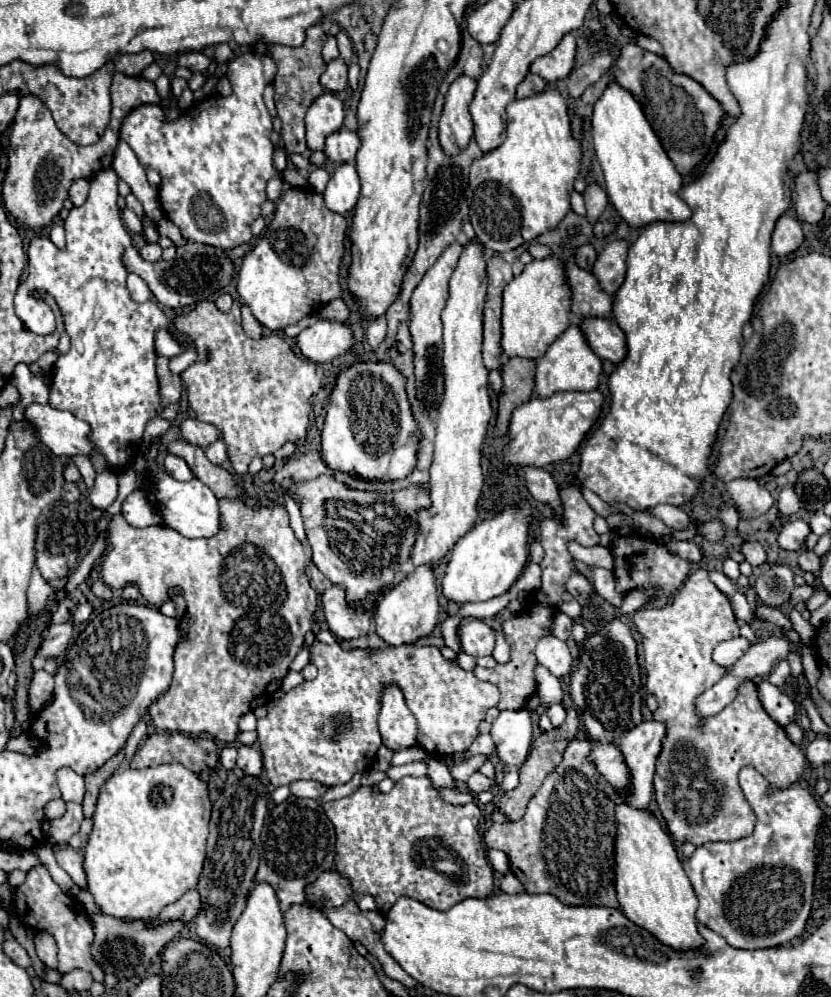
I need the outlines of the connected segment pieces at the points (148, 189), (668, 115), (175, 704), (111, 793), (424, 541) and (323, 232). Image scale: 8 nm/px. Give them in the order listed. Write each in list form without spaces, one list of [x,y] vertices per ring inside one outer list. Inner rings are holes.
[[[119,141],[117,149],[115,149],[113,169],[131,187],[133,195],[141,201],[141,205],[145,207],[145,215],[151,221],[159,221],[163,217],[163,211],[157,201],[157,191],[149,185],[149,181],[145,177],[145,167],[137,161],[137,155],[125,141]]]
[[[629,43],[623,47],[621,57],[613,65],[613,69],[605,73],[599,83],[589,87],[577,99],[577,115],[585,119],[583,123],[585,129],[591,129],[589,115],[593,113],[593,103],[599,99],[601,91],[607,87],[609,81],[617,81],[639,99],[647,115],[647,121],[653,125],[657,137],[661,137],[663,149],[667,151],[669,159],[675,163],[677,171],[683,175],[691,173],[691,169],[709,153],[713,145],[713,135],[719,129],[723,119],[721,105],[697,81],[693,81],[687,75],[673,73],[669,63],[663,57],[651,55],[639,45]]]
[[[221,499],[219,507],[223,515],[221,531],[211,539],[185,539],[175,529],[163,525],[137,529],[131,527],[121,513],[113,515],[107,527],[111,549],[103,559],[101,579],[113,589],[137,583],[147,603],[149,599],[155,599],[157,585],[181,589],[187,601],[187,613],[179,623],[181,641],[175,651],[175,673],[169,691],[149,707],[151,721],[155,727],[165,731],[191,735],[209,733],[213,739],[233,743],[239,735],[239,717],[253,711],[257,705],[271,701],[287,675],[291,661],[303,647],[305,633],[311,631],[313,625],[317,593],[311,589],[305,575],[305,549],[297,541],[283,505],[259,507],[257,511],[245,503]],[[223,581],[233,581],[233,603],[227,599]]]
[[[179,763],[145,769],[115,771],[101,787],[93,815],[93,831],[85,847],[87,889],[105,915],[125,919],[153,919],[165,905],[175,903],[183,893],[195,889],[205,861],[205,841],[209,835],[207,783]]]
[[[469,241],[449,281],[449,301],[443,311],[443,369],[445,391],[437,417],[435,459],[431,465],[429,491],[433,505],[419,511],[421,533],[415,541],[411,561],[415,565],[433,565],[447,555],[477,519],[477,499],[483,489],[481,447],[493,415],[489,401],[487,369],[481,359],[483,343],[483,303],[487,293],[487,269],[479,243]]]
[[[287,189],[277,201],[275,215],[263,239],[259,239],[253,251],[247,253],[243,259],[237,277],[237,293],[241,297],[241,303],[247,305],[257,317],[257,321],[271,331],[283,331],[287,325],[295,325],[303,317],[317,313],[319,309],[323,309],[323,305],[341,297],[339,271],[345,255],[345,237],[347,217],[331,213],[323,203],[321,193],[313,189]]]

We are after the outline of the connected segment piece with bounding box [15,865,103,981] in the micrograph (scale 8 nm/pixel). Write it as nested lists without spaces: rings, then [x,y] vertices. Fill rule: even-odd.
[[[35,865],[29,875],[27,881],[17,887],[15,893],[15,907],[23,919],[23,923],[27,923],[33,929],[39,931],[47,931],[55,937],[57,947],[59,947],[59,971],[73,971],[73,969],[85,969],[93,975],[95,981],[103,981],[103,971],[95,965],[93,957],[91,957],[91,941],[93,941],[93,927],[89,925],[89,917],[83,909],[83,913],[79,911],[79,901],[73,895],[67,895],[49,875],[49,871],[43,865]],[[17,901],[23,901],[25,905],[17,905]]]

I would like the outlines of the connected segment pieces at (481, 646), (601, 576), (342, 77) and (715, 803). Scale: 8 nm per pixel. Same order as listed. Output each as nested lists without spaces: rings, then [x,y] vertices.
[[[473,619],[467,625],[463,625],[459,629],[459,637],[461,637],[461,649],[467,655],[483,657],[493,653],[495,631],[489,625],[485,625],[481,619]]]
[[[593,567],[593,587],[595,587],[597,595],[603,597],[607,603],[611,603],[613,607],[621,607],[623,595],[617,593],[617,589],[615,589],[615,577],[613,577],[613,571]]]
[[[333,59],[321,75],[321,85],[331,93],[347,89],[347,65],[341,59]]]
[[[697,569],[685,579],[683,587],[675,591],[669,603],[665,603],[661,608],[647,606],[639,609],[633,615],[633,623],[641,633],[645,647],[645,687],[657,699],[657,709],[653,711],[653,719],[667,725],[667,733],[663,737],[663,749],[657,757],[657,771],[653,785],[655,785],[657,805],[661,809],[661,815],[667,823],[671,837],[679,843],[689,841],[693,845],[703,845],[707,841],[735,841],[751,835],[755,827],[755,815],[739,787],[737,781],[739,771],[745,765],[755,767],[763,777],[771,781],[771,785],[785,787],[801,779],[807,759],[801,745],[793,743],[787,737],[785,729],[765,713],[753,681],[745,681],[738,689],[735,701],[729,703],[717,715],[705,719],[697,715],[695,699],[727,673],[727,669],[715,665],[711,657],[715,645],[739,635],[739,627],[729,599],[709,581],[709,573],[705,569]]]

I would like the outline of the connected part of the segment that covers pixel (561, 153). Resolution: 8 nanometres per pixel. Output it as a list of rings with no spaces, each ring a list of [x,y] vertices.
[[[545,89],[535,97],[515,99],[511,105],[507,105],[505,141],[471,165],[469,187],[473,191],[473,199],[469,205],[469,221],[479,241],[495,253],[503,253],[555,227],[571,209],[569,195],[573,193],[573,183],[581,169],[581,157],[581,143],[571,135],[567,101],[557,89]]]

